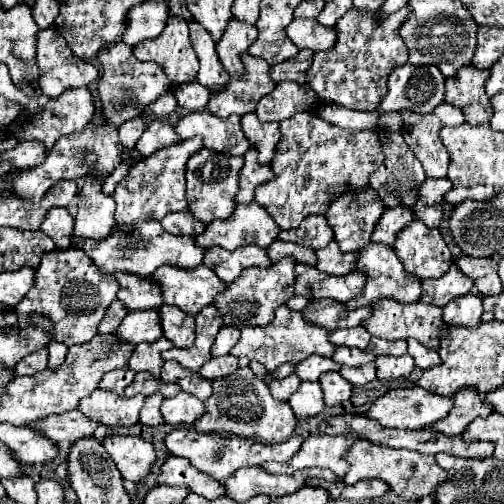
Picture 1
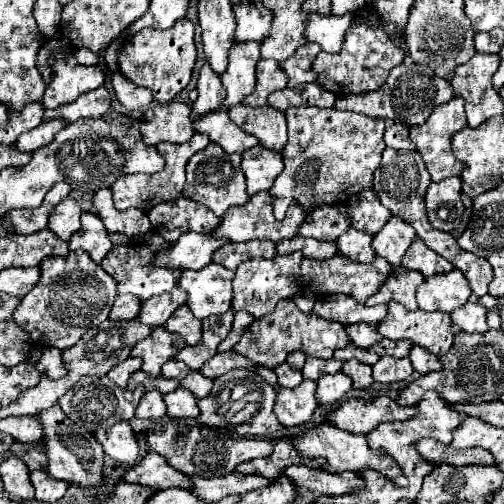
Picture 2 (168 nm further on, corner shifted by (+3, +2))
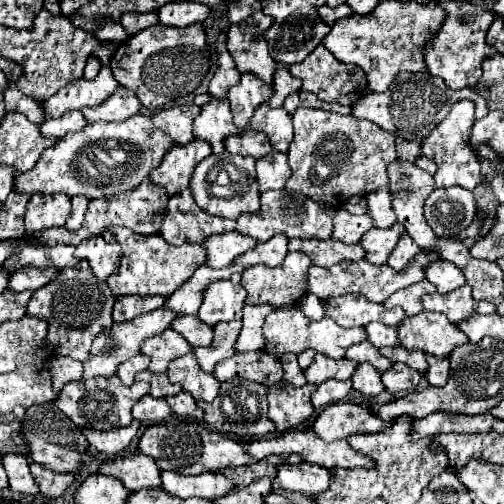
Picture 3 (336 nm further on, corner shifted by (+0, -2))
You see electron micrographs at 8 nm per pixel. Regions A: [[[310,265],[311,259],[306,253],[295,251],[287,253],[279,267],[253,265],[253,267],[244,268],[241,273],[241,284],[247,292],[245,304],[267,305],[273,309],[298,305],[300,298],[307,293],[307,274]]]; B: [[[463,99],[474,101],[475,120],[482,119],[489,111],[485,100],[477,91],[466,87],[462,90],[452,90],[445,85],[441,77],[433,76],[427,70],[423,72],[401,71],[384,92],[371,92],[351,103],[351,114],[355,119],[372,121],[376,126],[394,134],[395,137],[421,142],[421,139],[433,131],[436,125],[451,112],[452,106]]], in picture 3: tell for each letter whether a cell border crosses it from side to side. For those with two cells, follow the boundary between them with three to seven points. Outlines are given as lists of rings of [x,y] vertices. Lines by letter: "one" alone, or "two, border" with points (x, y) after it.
A: one
B: one

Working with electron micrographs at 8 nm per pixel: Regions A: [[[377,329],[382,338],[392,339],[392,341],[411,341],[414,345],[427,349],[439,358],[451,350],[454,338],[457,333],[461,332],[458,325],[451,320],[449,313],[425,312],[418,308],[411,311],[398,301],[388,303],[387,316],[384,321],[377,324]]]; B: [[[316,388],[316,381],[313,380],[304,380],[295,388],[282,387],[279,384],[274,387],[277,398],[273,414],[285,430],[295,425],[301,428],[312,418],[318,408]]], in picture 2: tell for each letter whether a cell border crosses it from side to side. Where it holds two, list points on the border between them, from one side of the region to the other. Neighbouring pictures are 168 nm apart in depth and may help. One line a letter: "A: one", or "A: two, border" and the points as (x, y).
A: one
B: one

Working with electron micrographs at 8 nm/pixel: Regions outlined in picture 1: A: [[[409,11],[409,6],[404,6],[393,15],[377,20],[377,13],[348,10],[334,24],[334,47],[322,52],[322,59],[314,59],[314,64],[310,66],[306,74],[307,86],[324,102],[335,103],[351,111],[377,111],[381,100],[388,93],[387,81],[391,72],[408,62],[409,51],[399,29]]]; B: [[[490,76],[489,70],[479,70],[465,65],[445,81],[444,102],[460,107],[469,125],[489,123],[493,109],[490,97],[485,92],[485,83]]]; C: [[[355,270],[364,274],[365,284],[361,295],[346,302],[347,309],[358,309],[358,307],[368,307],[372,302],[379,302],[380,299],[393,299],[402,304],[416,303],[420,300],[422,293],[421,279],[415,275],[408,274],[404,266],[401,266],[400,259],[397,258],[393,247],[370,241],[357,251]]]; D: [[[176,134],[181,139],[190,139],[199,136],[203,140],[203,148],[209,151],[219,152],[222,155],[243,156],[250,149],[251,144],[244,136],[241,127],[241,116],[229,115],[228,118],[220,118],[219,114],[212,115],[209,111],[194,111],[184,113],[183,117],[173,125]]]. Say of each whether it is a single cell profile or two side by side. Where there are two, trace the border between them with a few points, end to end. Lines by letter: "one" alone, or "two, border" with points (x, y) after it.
A: one
B: one
C: one
D: one

